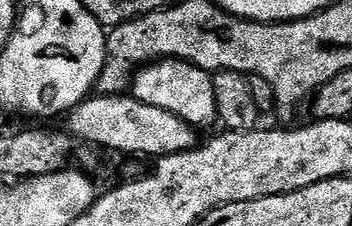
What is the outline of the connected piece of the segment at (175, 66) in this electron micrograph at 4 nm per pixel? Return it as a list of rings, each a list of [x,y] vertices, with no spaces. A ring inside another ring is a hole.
[[[161,59],[139,68],[133,76],[129,88],[130,94],[145,105],[153,105],[153,109],[165,109],[165,113],[173,113],[181,117],[190,127],[202,129],[217,119],[217,97],[215,96],[215,80],[208,72],[192,63],[180,59]]]

